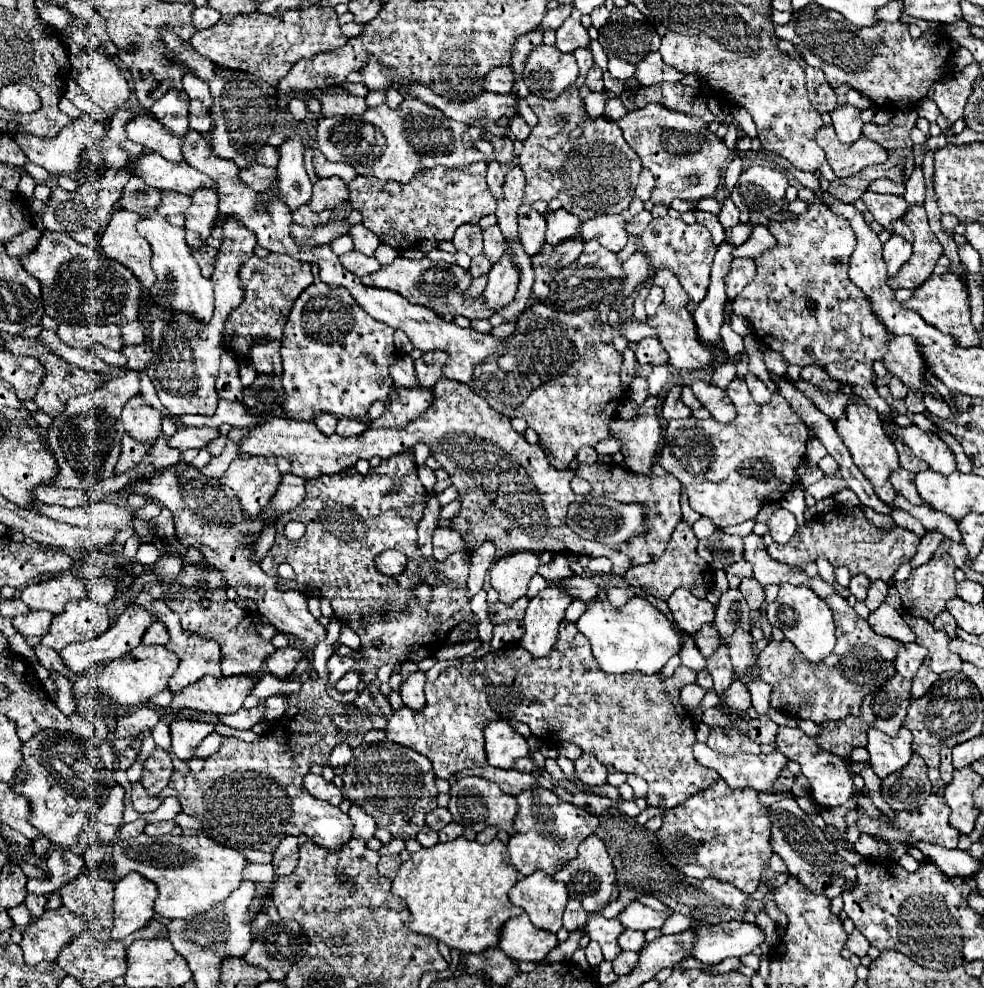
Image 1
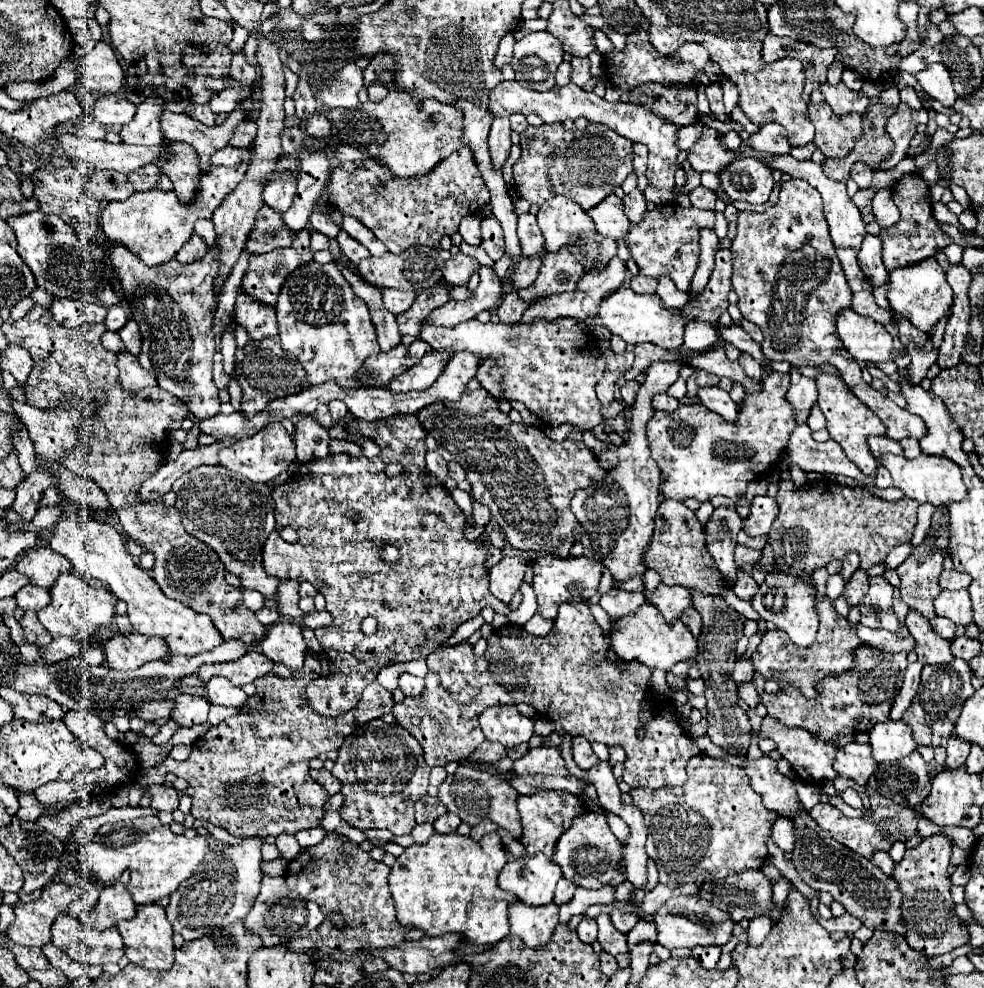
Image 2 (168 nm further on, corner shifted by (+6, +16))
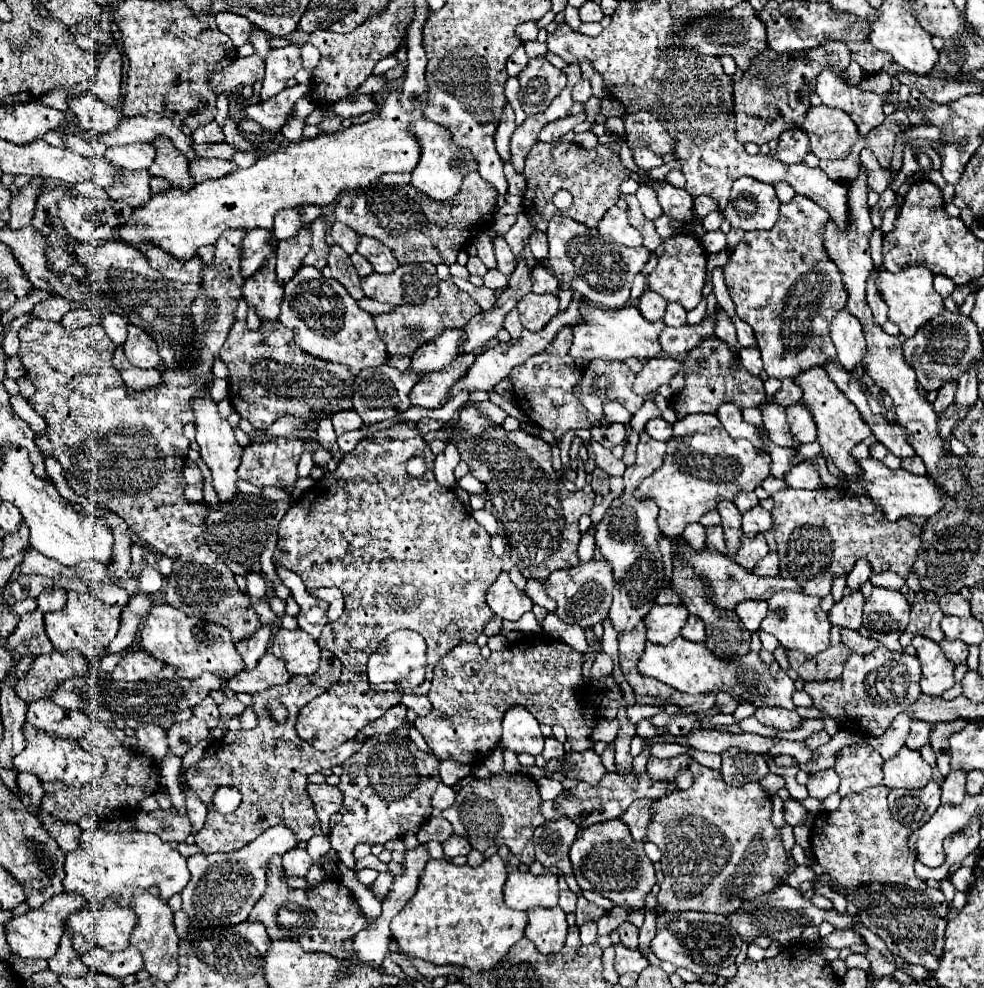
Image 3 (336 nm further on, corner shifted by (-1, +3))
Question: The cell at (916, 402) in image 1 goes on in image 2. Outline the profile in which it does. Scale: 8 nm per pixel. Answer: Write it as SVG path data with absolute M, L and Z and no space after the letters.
M909 346L909 348L907 348L907 354L909 354L909 358L911 358L911 364L909 364L909 382L911 382L913 386L917 386L917 384L921 384L921 380L925 378L929 366L937 360L937 352L933 352L933 348L931 348L931 354L929 354L929 352L921 350L921 348Z

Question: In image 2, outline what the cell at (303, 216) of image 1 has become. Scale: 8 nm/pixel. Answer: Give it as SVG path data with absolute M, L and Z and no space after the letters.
M315 210L315 212L309 216L309 224L311 224L313 230L317 230L317 232L321 232L321 234L325 234L325 236L331 236L331 238L335 238L337 232L339 232L339 226L335 226L335 224L331 222L329 214L325 214L325 212L317 212L317 210Z

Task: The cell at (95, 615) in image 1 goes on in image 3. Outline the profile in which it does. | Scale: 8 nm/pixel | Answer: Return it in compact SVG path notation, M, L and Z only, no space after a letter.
M68 591L66 607L44 615L44 629L54 649L78 649L84 653L84 657L94 657L104 653L106 645L116 637L120 627L120 613L120 607L104 603L98 595L94 595L94 591Z

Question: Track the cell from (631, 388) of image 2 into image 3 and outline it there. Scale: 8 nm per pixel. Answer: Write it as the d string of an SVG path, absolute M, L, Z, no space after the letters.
M594 359L588 363L582 373L580 385L576 385L576 397L586 405L586 397L592 401L592 389L604 391L604 401L618 401L626 409L640 409L644 399L632 391L634 373L626 367L624 361L606 361Z

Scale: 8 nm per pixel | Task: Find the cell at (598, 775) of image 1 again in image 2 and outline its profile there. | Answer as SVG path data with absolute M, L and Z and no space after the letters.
M577 736L573 738L573 760L577 762L579 768L583 770L589 770L589 768L595 768L601 760L597 758L597 754L593 752L589 740L585 736Z

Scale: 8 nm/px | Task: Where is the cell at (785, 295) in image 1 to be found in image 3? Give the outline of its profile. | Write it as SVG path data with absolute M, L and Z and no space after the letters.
M796 193L792 197L792 201L782 203L780 217L778 217L776 225L770 231L748 231L744 235L744 239L740 241L740 245L732 251L730 261L724 265L724 277L726 277L730 297L734 301L738 317L744 319L754 329L756 345L758 345L758 349L762 353L762 361L764 361L764 371L770 377L776 377L776 379L790 377L792 379L798 373L802 373L814 365L824 367L828 371L828 375L836 383L840 383L838 389L842 389L846 393L846 397L856 405L856 409L864 417L866 425L876 435L876 439L880 443L884 443L888 447L888 451L892 451L900 459L914 457L916 451L906 441L906 431L898 423L888 423L882 415L874 415L870 411L868 395L866 395L864 387L860 387L856 375L844 371L842 365L826 365L826 363L832 363L838 359L836 347L832 345L832 339L830 339L830 323L832 323L832 317L844 309L846 297L848 297L846 289L842 285L842 275L840 275L838 267L828 259L828 253L824 251L824 245L822 245L822 227L826 221L828 221L826 209L822 209L808 197L800 197Z

